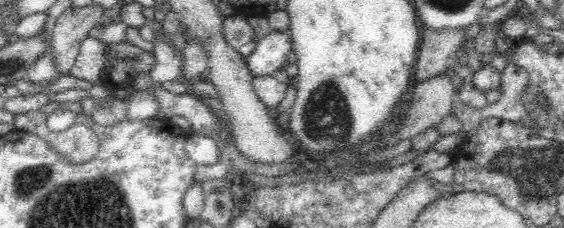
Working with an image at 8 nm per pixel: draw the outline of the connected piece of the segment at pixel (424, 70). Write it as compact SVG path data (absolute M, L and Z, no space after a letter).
M428 29L421 31L421 41L416 53L412 85L441 75L457 62L456 52L466 43L465 30Z

